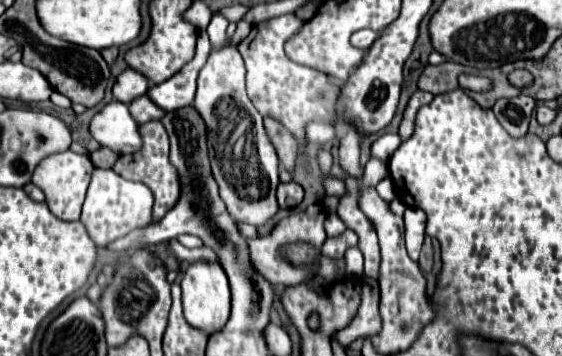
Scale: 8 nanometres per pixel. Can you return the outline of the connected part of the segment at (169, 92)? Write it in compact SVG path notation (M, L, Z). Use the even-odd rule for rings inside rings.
M201 29L201 35L197 38L195 57L191 63L187 63L177 75L167 79L165 83L151 85L147 95L163 109L163 111L175 111L181 107L187 107L193 103L195 97L195 81L199 75L199 69L205 65L207 57L212 50L211 43L205 29Z

